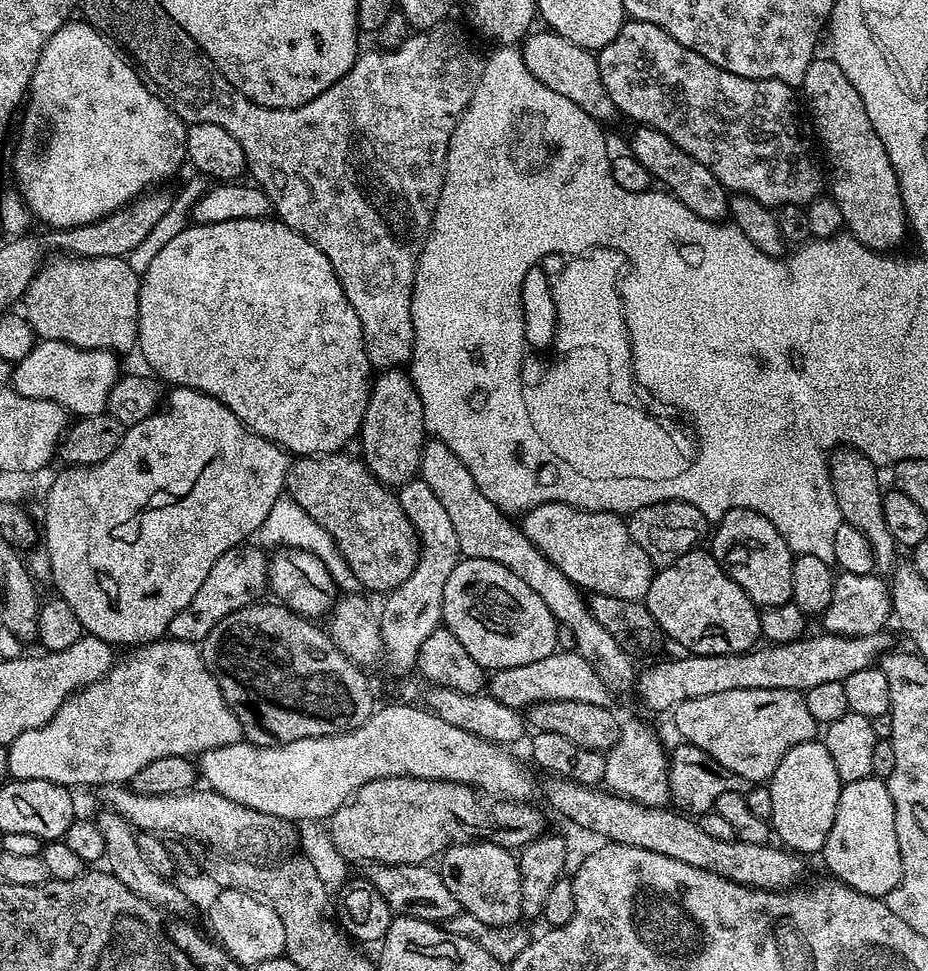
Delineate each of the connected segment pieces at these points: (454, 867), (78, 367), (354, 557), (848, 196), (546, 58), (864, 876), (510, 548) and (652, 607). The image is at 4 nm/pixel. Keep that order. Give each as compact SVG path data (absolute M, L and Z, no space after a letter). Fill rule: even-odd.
M487 842L453 844L452 847L445 848L439 857L438 871L441 878L446 882L450 894L454 894L454 898L458 898L461 909L474 914L474 918L479 918L481 922L499 928L505 928L507 924L516 924L521 919L522 882L520 881L520 866L517 857L509 849L500 844Z
M40 340L26 354L26 358L15 361L12 369L11 387L18 394L26 398L38 398L46 402L54 402L62 406L65 412L73 417L99 416L107 409L110 390L116 385L116 381L122 375L122 369L118 361L117 353L106 350L86 350L75 348L66 342L54 342L53 340Z
M338 451L331 452L329 456L302 456L293 459L288 465L286 495L298 502L298 506L302 506L302 510L306 510L306 514L310 514L310 518L314 518L314 522L318 522L318 526L322 526L322 530L326 530L326 534L334 538L342 558L346 558L347 571L352 572L353 578L362 587L387 594L402 586L406 578L410 578L414 566L420 561L420 539L416 536L414 526L406 518L406 510L402 510L399 495L388 485L378 482L374 474L370 474L363 459L355 455L344 455L348 454Z
M814 58L810 62L810 66L806 66L806 70L804 71L804 82L802 85L802 91L804 91L804 96L802 92L802 100L806 105L807 115L812 115L812 124L816 127L816 134L814 133L815 139L818 141L818 144L818 139L820 139L820 144L824 147L825 154L828 155L828 164L832 167L832 169L829 170L827 164L828 169L826 176L829 181L832 179L830 195L833 200L838 202L838 206L842 210L842 218L844 219L847 231L855 240L862 242L867 248L873 248L875 252L887 253L889 250L899 249L896 247L903 242L904 235L909 235L910 229L908 227L908 211L904 209L904 203L902 202L902 194L900 193L900 187L898 186L898 178L896 177L896 168L890 162L890 154L886 154L886 146L882 142L882 138L874 130L871 112L866 110L866 106L862 106L862 98L858 94L858 90L854 90L850 78L846 78L846 74L842 74L842 66L838 66L835 60L831 58L825 58L825 60L820 59L821 58Z
M533 31L523 41L520 53L526 70L530 70L530 74L534 74L538 82L542 82L542 86L550 86L554 94L562 94L562 98L570 98L579 108L586 110L590 118L598 122L617 119L618 113L614 102L610 94L606 94L606 86L602 86L596 56L589 49L574 46L574 42L562 38L557 32L543 31Z
M870 775L840 789L834 826L822 849L824 864L840 883L867 896L887 898L902 878L898 834L894 830L894 802L883 779Z
M429 439L420 455L418 476L426 482L426 486L430 486L430 490L434 490L434 498L442 502L442 507L454 526L454 534L458 534L461 557L498 562L506 566L510 574L518 574L518 578L522 578L522 582L526 582L526 586L530 586L530 590L534 590L534 594L538 594L538 598L546 602L557 624L566 626L574 633L574 650L582 658L586 658L590 666L594 666L594 674L598 674L598 678L602 678L602 682L606 682L613 693L620 694L631 680L633 683L637 679L638 668L632 665L635 664L633 657L622 650L622 646L614 642L614 634L608 633L602 622L594 618L594 614L588 609L585 593L526 538L523 527L517 521L515 524L511 515L494 506L494 502L488 500L482 490L478 490L474 478L470 478L470 470L462 466L462 462L448 446L438 439Z
M693 550L684 552L673 564L665 564L653 575L650 590L644 595L643 603L647 604L654 622L658 622L661 633L676 644L684 647L685 653L694 656L736 656L740 652L751 652L761 639L760 608L748 597L718 566L711 551Z

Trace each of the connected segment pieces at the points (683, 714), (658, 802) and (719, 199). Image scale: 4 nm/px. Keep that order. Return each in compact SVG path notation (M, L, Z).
M726 690L726 694L706 694L706 698L690 698L678 707L671 709L672 724L676 727L679 739L686 744L698 746L714 762L722 762L726 770L734 774L742 774L749 782L771 781L774 770L778 770L778 762L786 758L794 746L802 746L806 742L817 739L818 725L806 707L803 695L790 690Z
M632 720L625 723L620 729L620 737L617 738L613 748L606 753L606 774L604 775L603 787L607 791L615 792L617 796L624 796L628 800L638 802L647 808L662 808L669 803L668 794L668 756L666 750L660 746L660 740L644 724Z
M636 126L633 129L631 156L649 171L653 181L660 182L661 180L664 183L661 185L667 192L678 202L682 202L686 210L694 210L698 218L720 222L729 215L730 193L728 189L722 186L722 182L718 182L718 178L714 178L714 174L710 174L710 170L706 170L706 166L702 166L702 162L698 162L698 158L686 154L686 150L670 142L670 138L666 138L666 134L658 130L643 126Z

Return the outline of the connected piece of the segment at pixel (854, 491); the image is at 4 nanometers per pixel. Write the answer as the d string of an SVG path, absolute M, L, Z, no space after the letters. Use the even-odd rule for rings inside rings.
M850 446L836 449L829 457L829 476L841 521L866 534L866 542L870 542L870 550L874 550L875 571L880 574L891 574L898 563L898 545L894 534L890 534L890 526L886 526L886 518L882 514L884 490L883 487L880 488L878 472L879 469L872 460Z

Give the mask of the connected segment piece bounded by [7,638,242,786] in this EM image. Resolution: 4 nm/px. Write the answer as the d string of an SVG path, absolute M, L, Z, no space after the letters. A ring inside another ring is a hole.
M165 638L156 640L152 644L142 644L133 647L129 652L132 652L129 656L124 656L121 660L119 657L100 680L95 680L92 684L85 685L84 688L74 693L66 702L62 702L62 706L56 711L54 718L50 718L50 722L46 722L41 728L26 730L22 734L18 734L18 738L14 738L11 744L7 745L8 774L11 779L45 780L46 782L54 782L65 786L73 786L72 784L96 784L95 786L124 784L125 782L130 782L134 778L134 774L138 774L138 770L142 770L142 766L146 766L149 762L154 762L157 758L170 758L171 756L192 758L206 750L214 750L222 746L241 743L240 720L232 713L235 712L233 705L229 704L222 694L222 690L216 681L216 675L206 666L203 651L197 645Z

